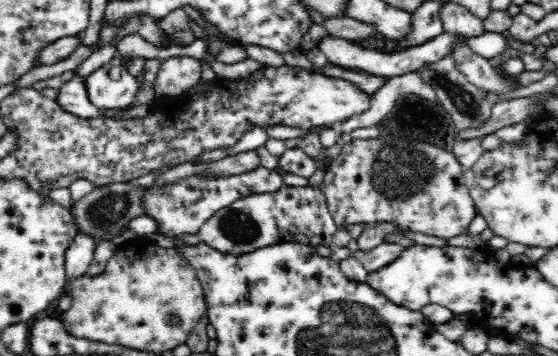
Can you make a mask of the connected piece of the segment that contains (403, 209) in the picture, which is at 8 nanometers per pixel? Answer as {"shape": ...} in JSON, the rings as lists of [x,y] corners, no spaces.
{"shape":[[[381,133],[375,138],[349,140],[340,154],[327,164],[320,190],[338,228],[345,230],[352,224],[370,226],[388,222],[394,223],[396,230],[404,234],[421,232],[448,239],[466,234],[477,210],[465,183],[464,167],[455,154],[399,134]]]}

